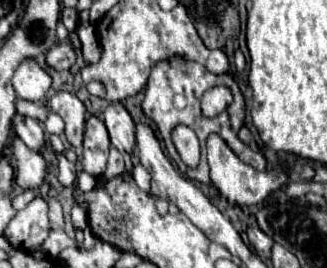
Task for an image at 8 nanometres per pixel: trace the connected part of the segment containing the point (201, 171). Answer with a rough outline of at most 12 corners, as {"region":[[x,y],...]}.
{"region":[[202,153],[202,163],[192,171],[190,179],[208,183],[206,153]]}

